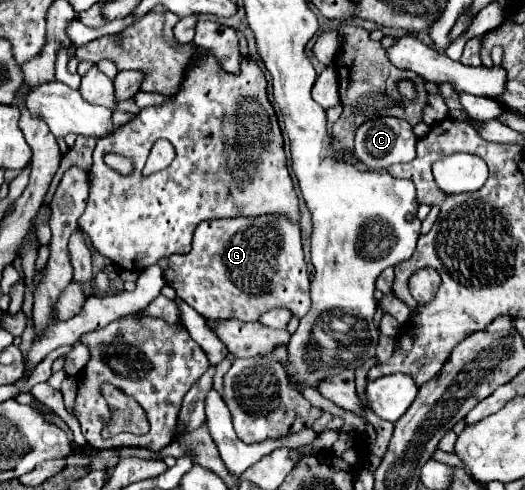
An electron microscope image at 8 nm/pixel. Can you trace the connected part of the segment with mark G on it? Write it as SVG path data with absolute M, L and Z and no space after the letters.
M284 216L200 222L194 232L192 250L188 254L164 256L160 258L158 266L164 272L166 284L172 286L176 294L198 314L212 320L238 318L240 322L256 322L264 312L272 308L288 308L294 316L302 318L310 308L310 278L300 244L300 228Z

